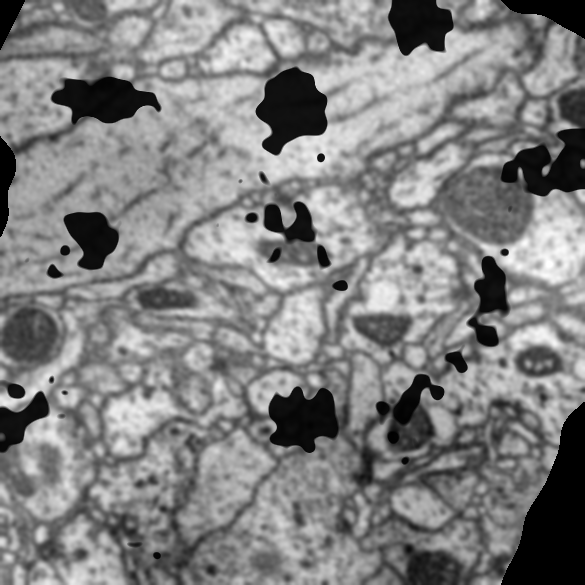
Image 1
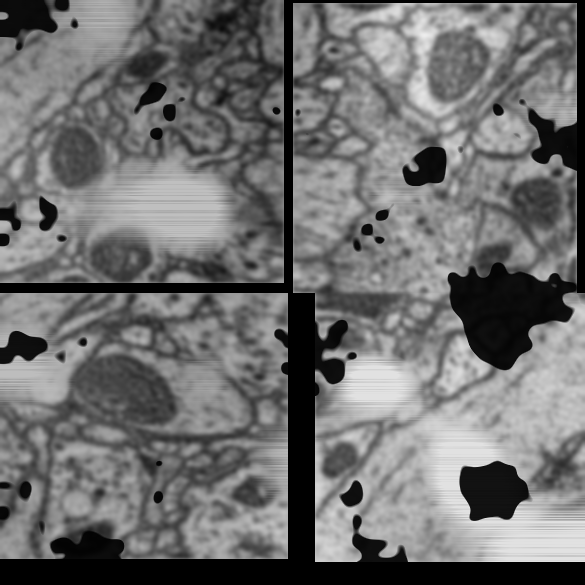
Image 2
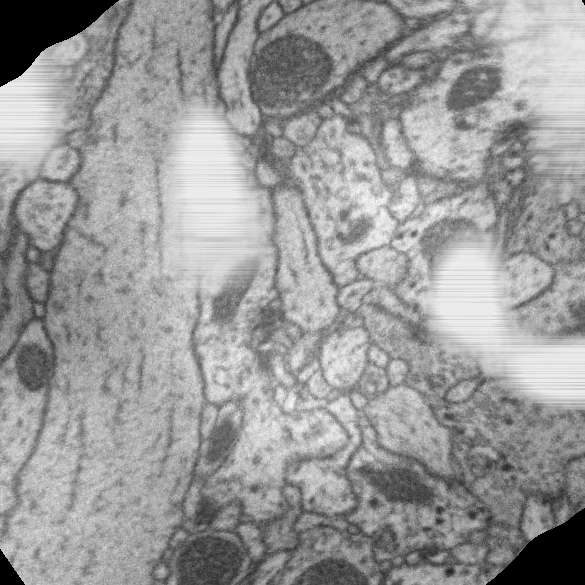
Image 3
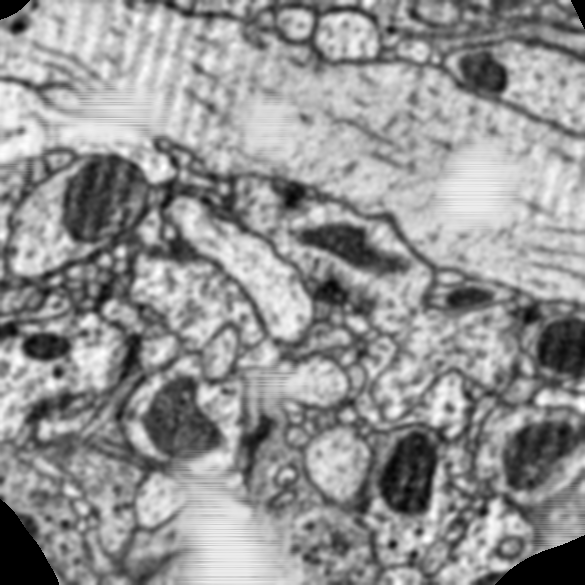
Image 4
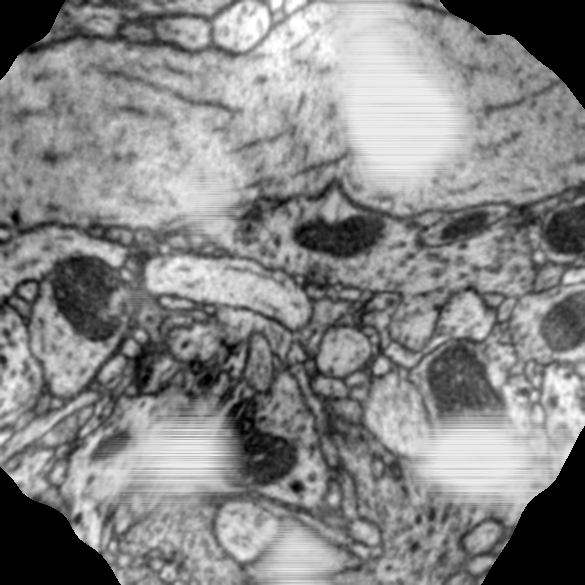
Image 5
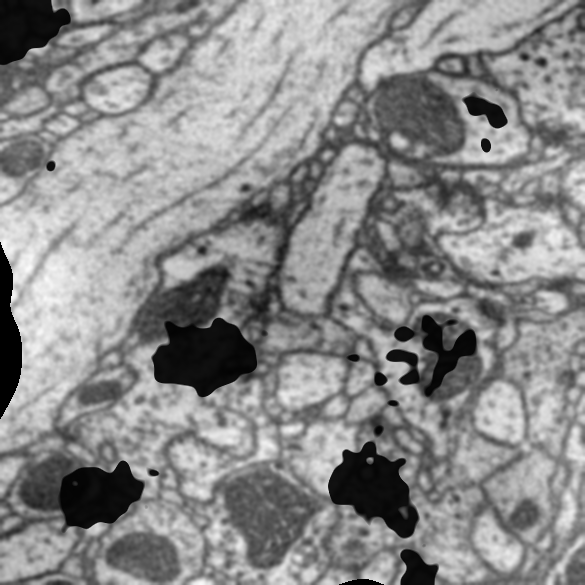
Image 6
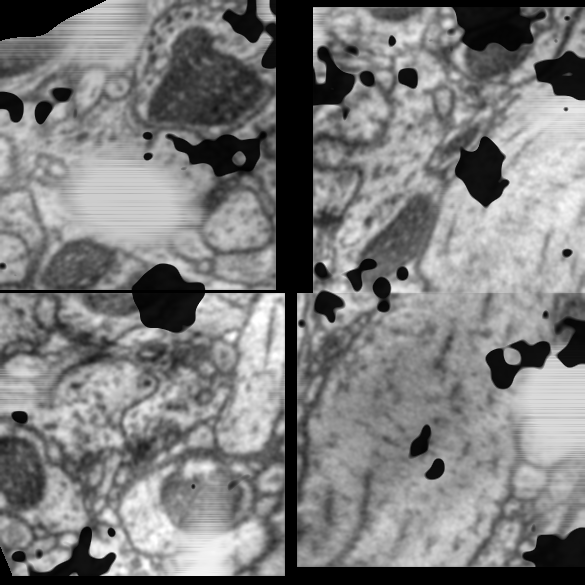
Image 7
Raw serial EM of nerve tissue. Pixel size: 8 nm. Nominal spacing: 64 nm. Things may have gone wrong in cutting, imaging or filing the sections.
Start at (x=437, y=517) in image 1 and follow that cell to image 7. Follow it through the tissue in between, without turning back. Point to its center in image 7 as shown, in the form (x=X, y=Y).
(x=1, y=258)

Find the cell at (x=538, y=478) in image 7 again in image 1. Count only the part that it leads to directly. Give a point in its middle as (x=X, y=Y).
(x=288, y=38)

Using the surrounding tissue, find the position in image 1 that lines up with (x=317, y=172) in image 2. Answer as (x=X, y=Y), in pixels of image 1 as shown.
(x=253, y=457)

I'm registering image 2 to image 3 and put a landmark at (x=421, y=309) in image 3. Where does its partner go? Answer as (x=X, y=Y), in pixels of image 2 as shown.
(x=403, y=101)

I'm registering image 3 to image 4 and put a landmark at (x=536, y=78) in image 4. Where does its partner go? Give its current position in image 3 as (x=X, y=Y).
(x=6, y=410)

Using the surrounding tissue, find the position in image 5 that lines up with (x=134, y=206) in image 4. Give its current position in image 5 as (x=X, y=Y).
(x=122, y=293)

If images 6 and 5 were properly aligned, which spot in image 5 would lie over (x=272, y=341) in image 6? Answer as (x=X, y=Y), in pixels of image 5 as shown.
(x=331, y=308)

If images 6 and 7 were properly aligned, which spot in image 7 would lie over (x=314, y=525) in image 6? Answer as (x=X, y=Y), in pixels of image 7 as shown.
(x=159, y=93)

